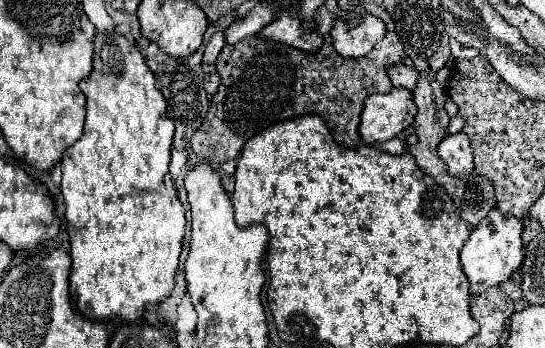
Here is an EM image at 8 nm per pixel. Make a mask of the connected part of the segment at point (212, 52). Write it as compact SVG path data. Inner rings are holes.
M224 31L214 33L214 35L212 35L212 39L210 39L210 43L206 45L206 51L204 51L204 61L214 63L214 61L216 61L216 57L218 57L218 53L222 51L222 47L224 47L224 45L226 45Z

